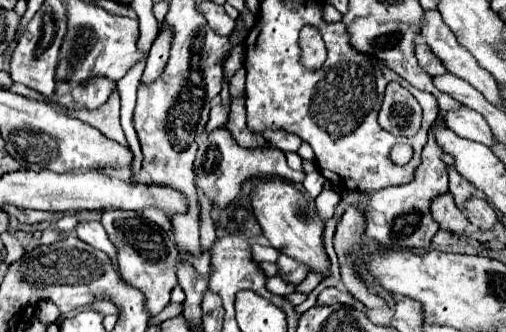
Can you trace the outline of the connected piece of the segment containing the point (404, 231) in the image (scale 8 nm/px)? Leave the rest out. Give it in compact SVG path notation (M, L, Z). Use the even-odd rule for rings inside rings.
M439 114L429 130L429 142L423 150L423 162L413 178L413 182L409 182L407 186L395 186L395 188L385 188L381 192L369 192L371 200L369 206L365 210L365 218L367 218L367 238L371 238L373 242L377 242L379 246L383 246L385 250L391 248L427 248L431 244L431 238L437 234L437 226L429 214L429 204L431 198L445 194L449 190L449 178L447 178L447 164L443 162L443 148L439 148L437 140L435 140L435 130L439 128L439 124L447 126L445 116Z

